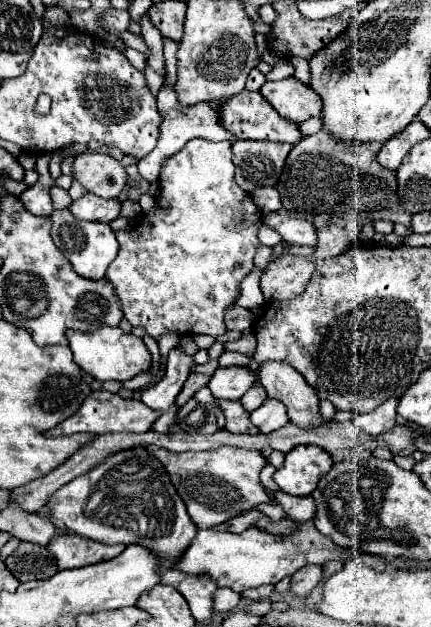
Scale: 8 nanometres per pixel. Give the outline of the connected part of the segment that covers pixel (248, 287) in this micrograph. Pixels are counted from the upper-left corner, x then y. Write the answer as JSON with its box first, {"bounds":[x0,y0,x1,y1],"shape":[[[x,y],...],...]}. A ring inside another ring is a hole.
{"bounds":[235,269,265,309],"shape":[[[253,269],[245,281],[241,281],[241,295],[237,295],[237,301],[235,305],[239,307],[245,307],[245,309],[255,309],[255,307],[261,307],[265,301],[263,301],[263,293],[259,289],[259,277],[261,277],[261,269]]]}

